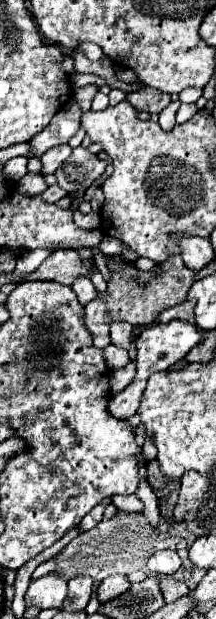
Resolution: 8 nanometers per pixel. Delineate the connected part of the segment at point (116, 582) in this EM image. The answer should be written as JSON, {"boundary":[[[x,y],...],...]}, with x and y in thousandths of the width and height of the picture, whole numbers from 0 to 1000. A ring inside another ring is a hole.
{"boundary":[[[523,929],[523,932],[468,939],[468,945],[449,952],[449,968],[458,968],[458,974],[505,974],[505,971],[560,964],[560,958],[579,958],[579,952],[597,952],[588,932]]]}

